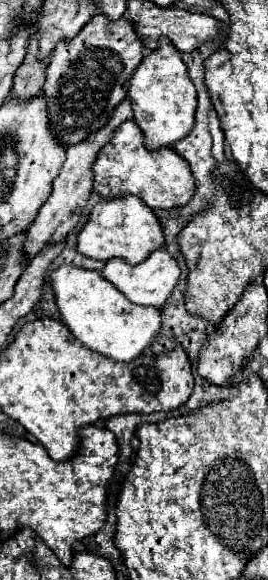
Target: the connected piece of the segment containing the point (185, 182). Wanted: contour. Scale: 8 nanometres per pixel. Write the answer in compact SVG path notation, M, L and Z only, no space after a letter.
M126 121L122 127L118 127L114 139L102 147L102 153L98 153L98 159L94 161L94 191L104 199L132 193L152 209L172 209L190 201L194 193L194 177L188 163L170 147L148 151L138 125L134 121Z

